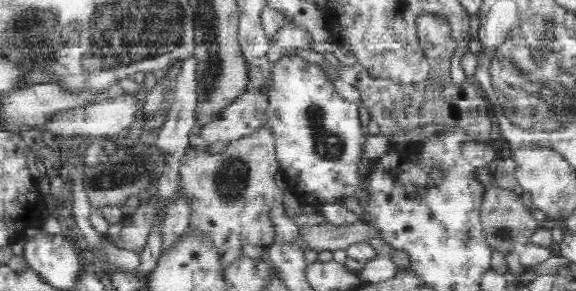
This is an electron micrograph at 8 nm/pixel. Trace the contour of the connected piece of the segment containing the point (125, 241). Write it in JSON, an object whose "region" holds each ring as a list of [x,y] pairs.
{"region":[[[154,201],[147,205],[141,203],[133,215],[124,217],[124,226],[116,236],[116,248],[142,250],[148,243],[149,227],[154,221]]]}

